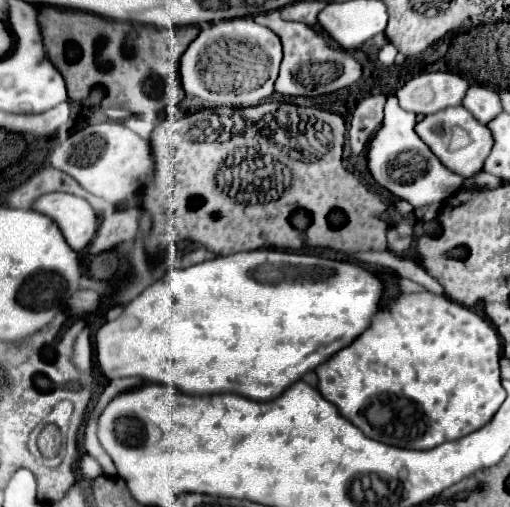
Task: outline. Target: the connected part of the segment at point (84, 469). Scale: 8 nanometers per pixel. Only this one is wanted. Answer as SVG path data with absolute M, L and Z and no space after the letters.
M83 456L79 462L79 470L85 478L97 478L101 474L101 466L97 464L97 460L93 460L91 456Z

